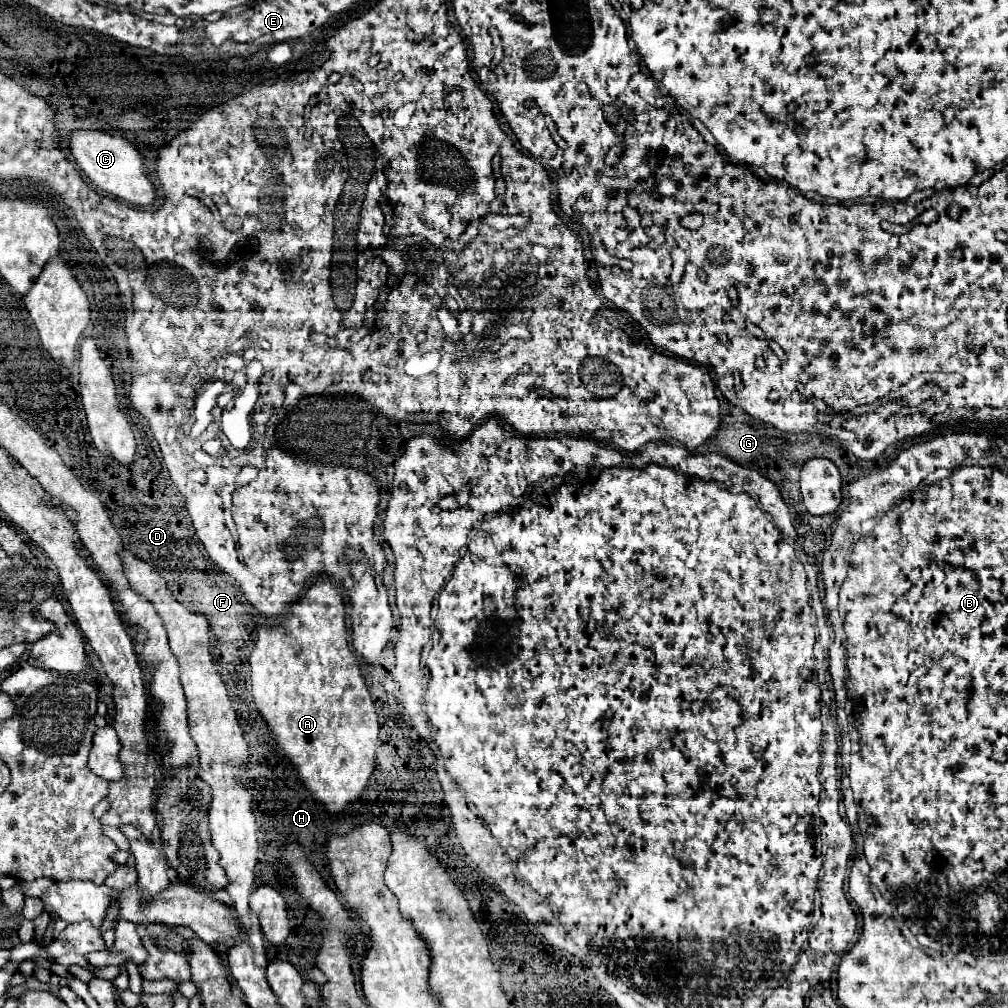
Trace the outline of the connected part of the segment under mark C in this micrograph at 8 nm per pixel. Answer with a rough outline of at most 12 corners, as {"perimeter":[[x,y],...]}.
{"perimeter":[[71,132],[71,154],[97,188],[135,206],[157,190],[127,138]]}

